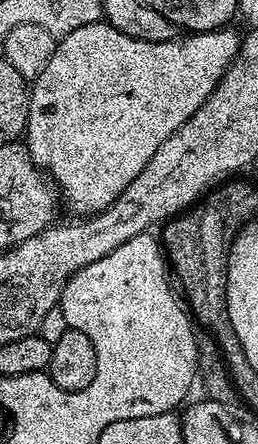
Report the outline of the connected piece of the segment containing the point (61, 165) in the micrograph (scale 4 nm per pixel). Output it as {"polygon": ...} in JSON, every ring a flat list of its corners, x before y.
{"polygon":[[107,21,82,25,82,29,74,29,74,33,63,36,56,44,56,52,50,57,50,65,42,69,42,73,31,84,28,96,28,125,26,128,26,150,33,163,41,172,50,176,51,182,62,192,62,199,68,202,72,211,77,211,77,216,91,217,111,207,112,202,146,169,146,161,158,153,158,145,166,141,166,137,173,135,203,103,212,95,212,90,218,85,218,81,228,70,232,60,240,52,241,32,233,29,221,29,218,31,202,31,189,34,188,39,177,37,170,41,151,43,150,41,138,41,134,37,126,37,126,33,118,33]]}

